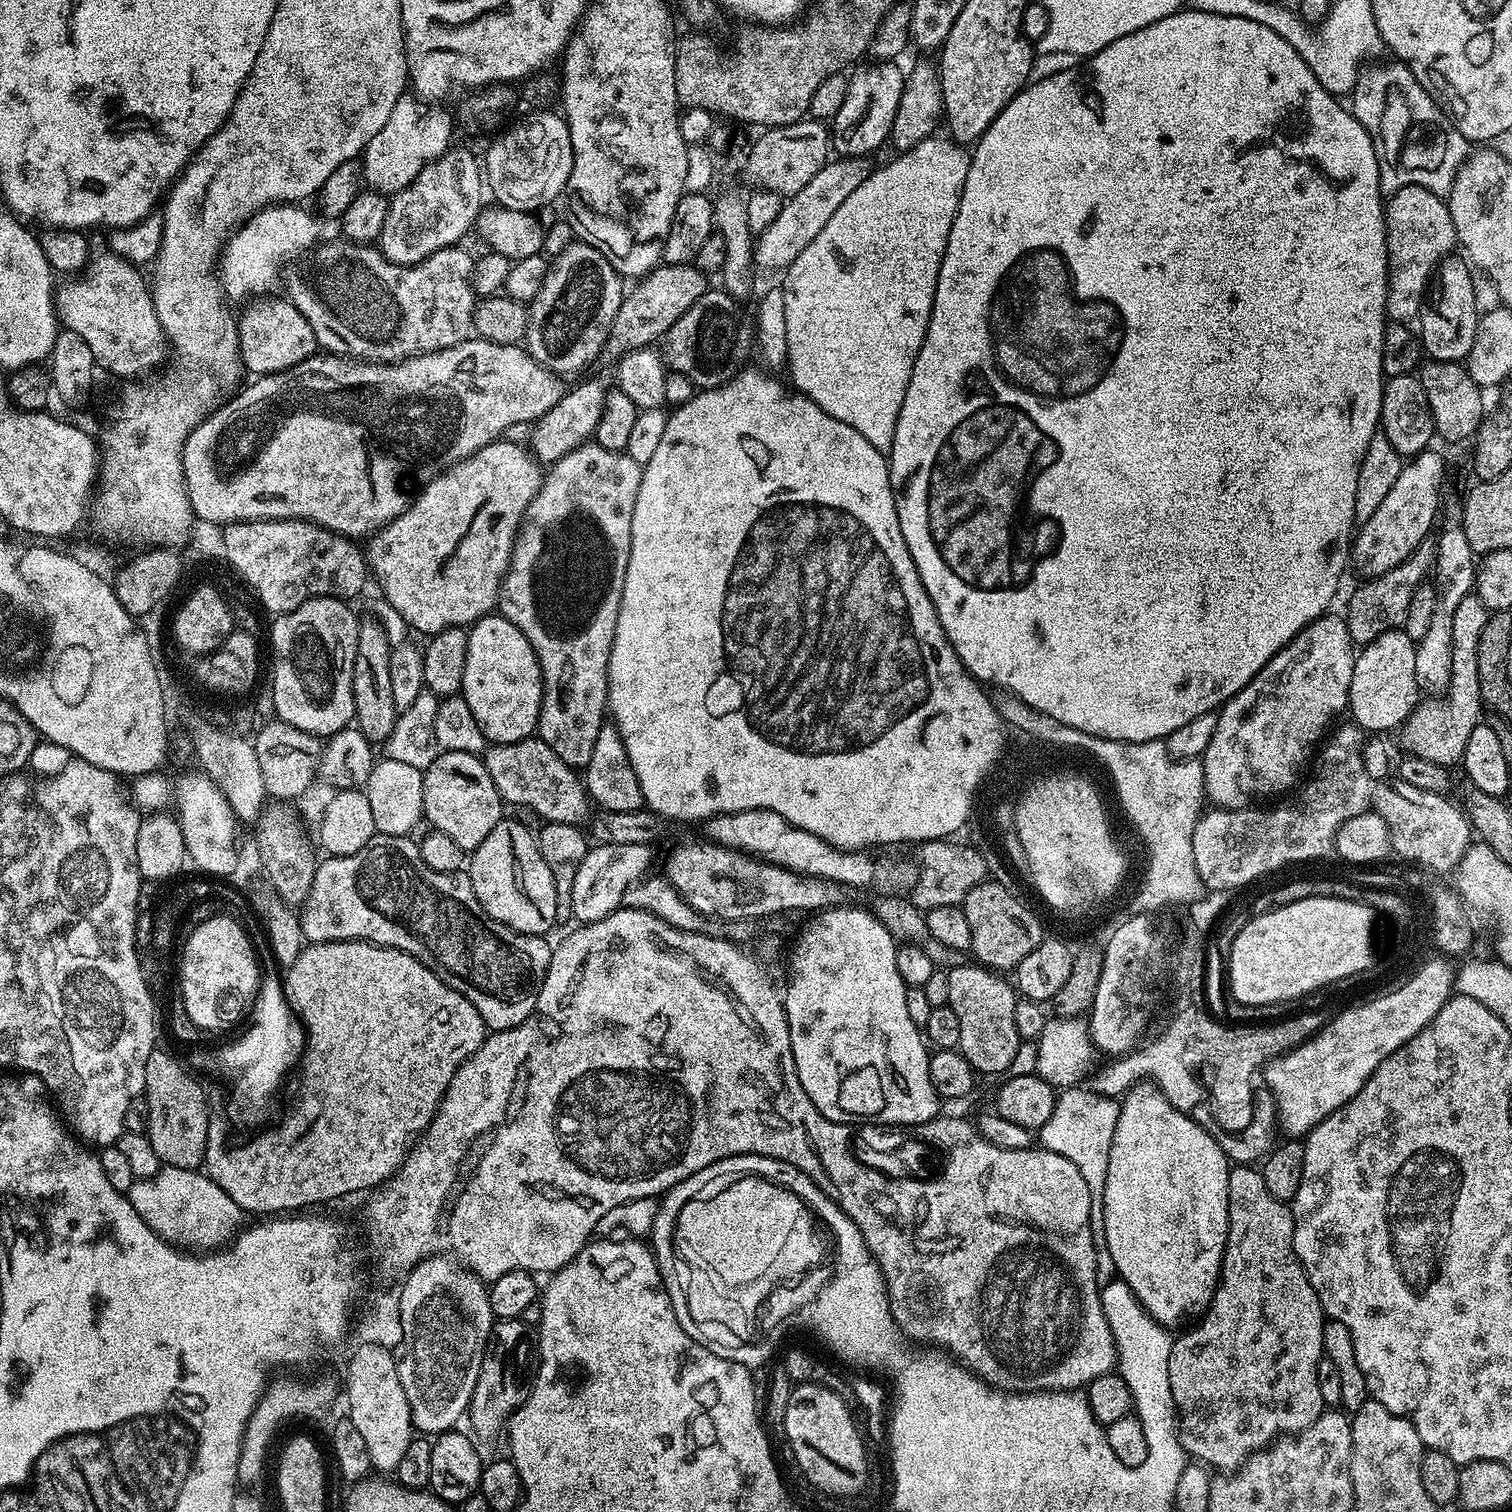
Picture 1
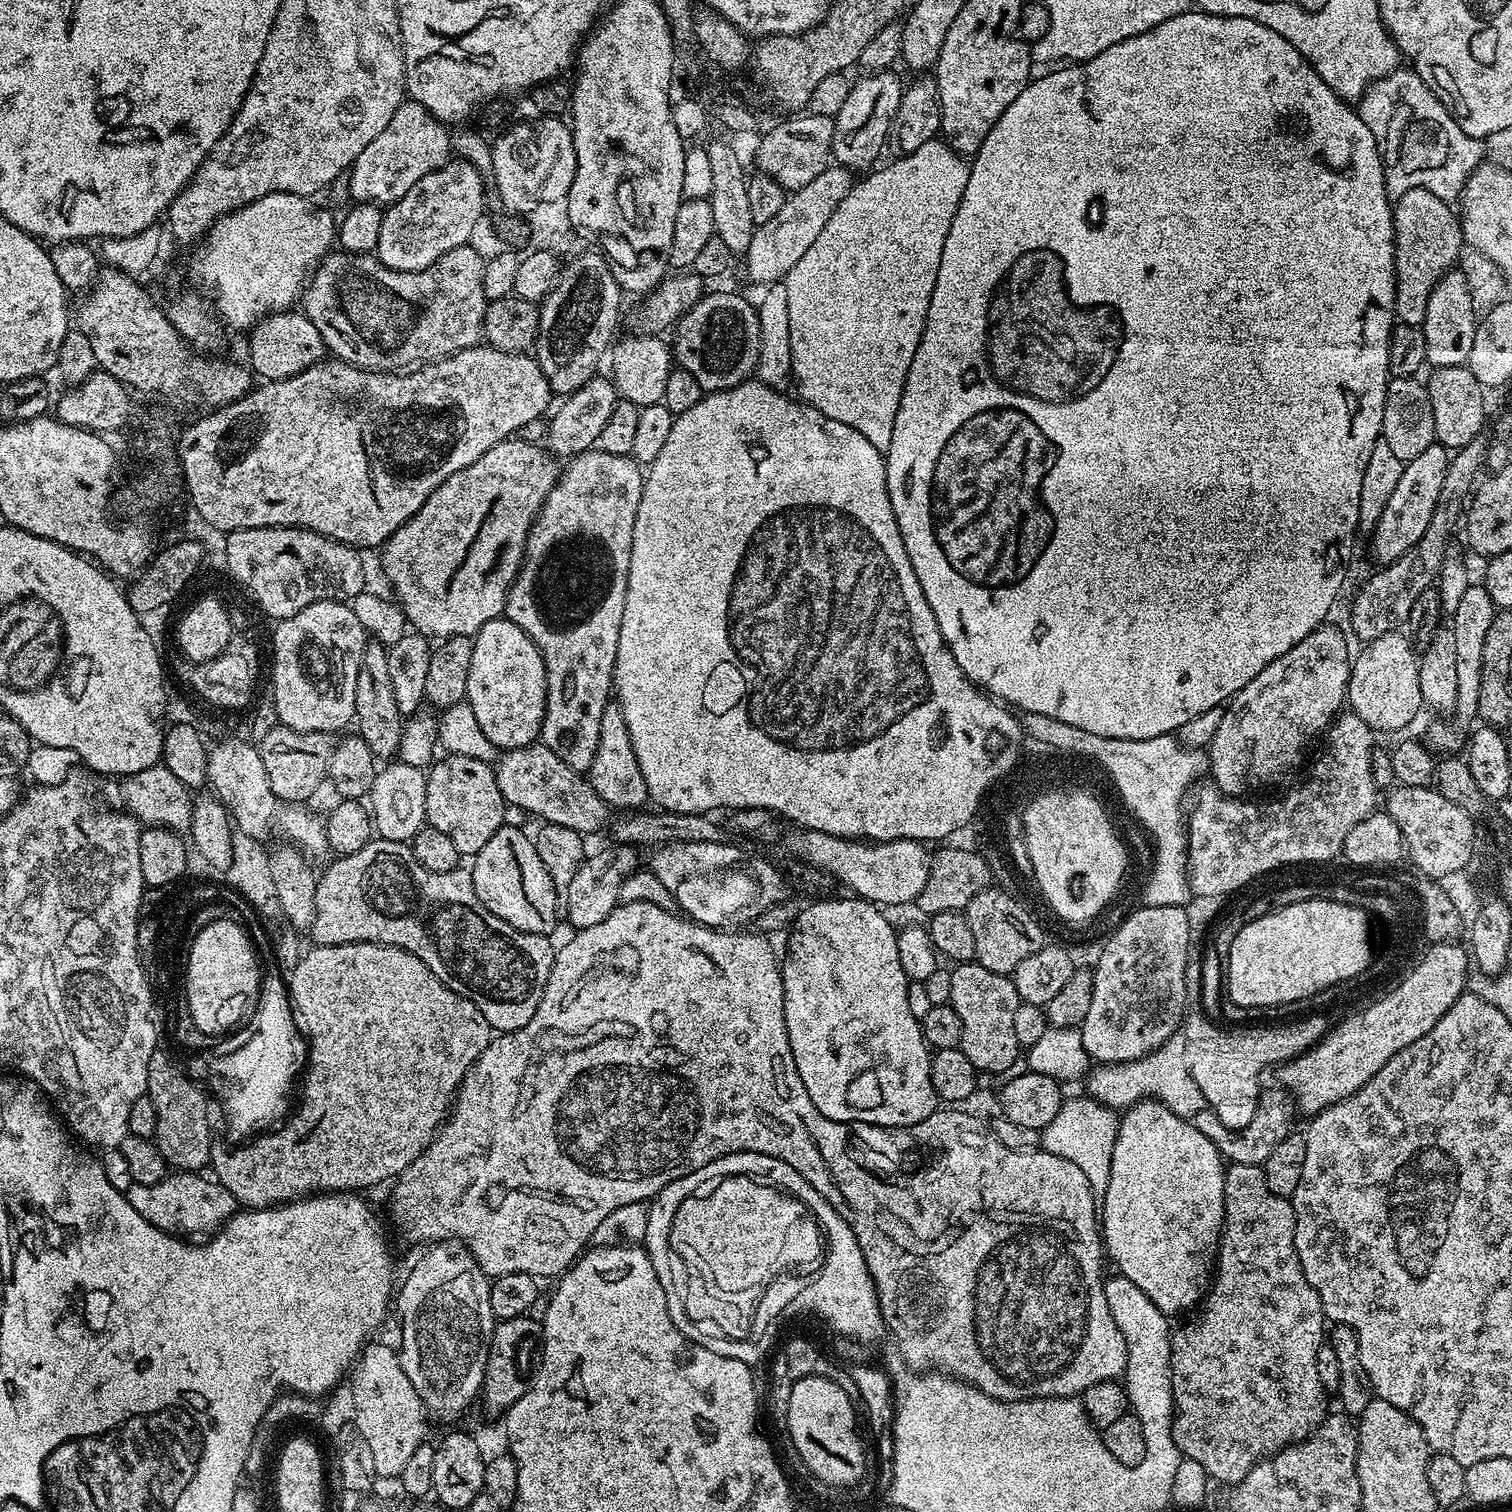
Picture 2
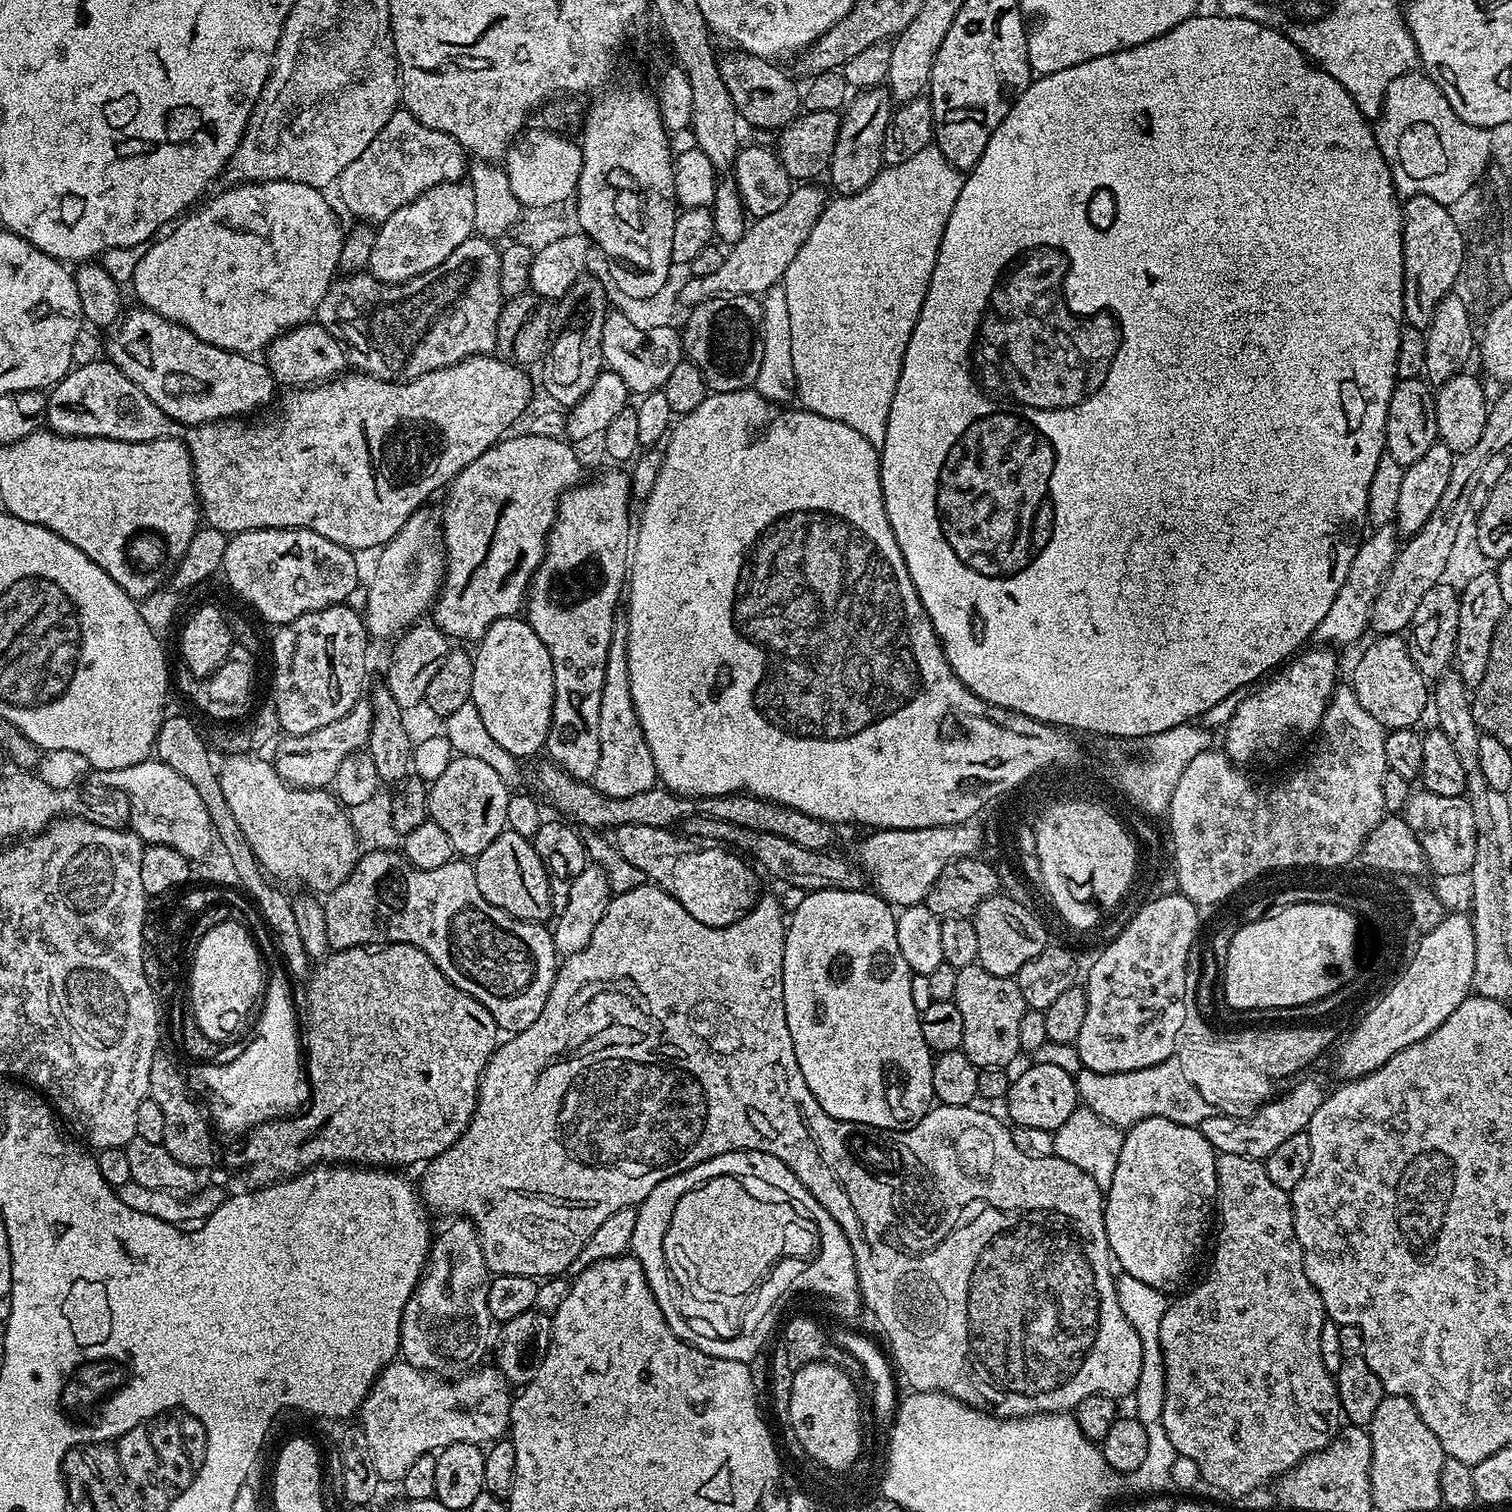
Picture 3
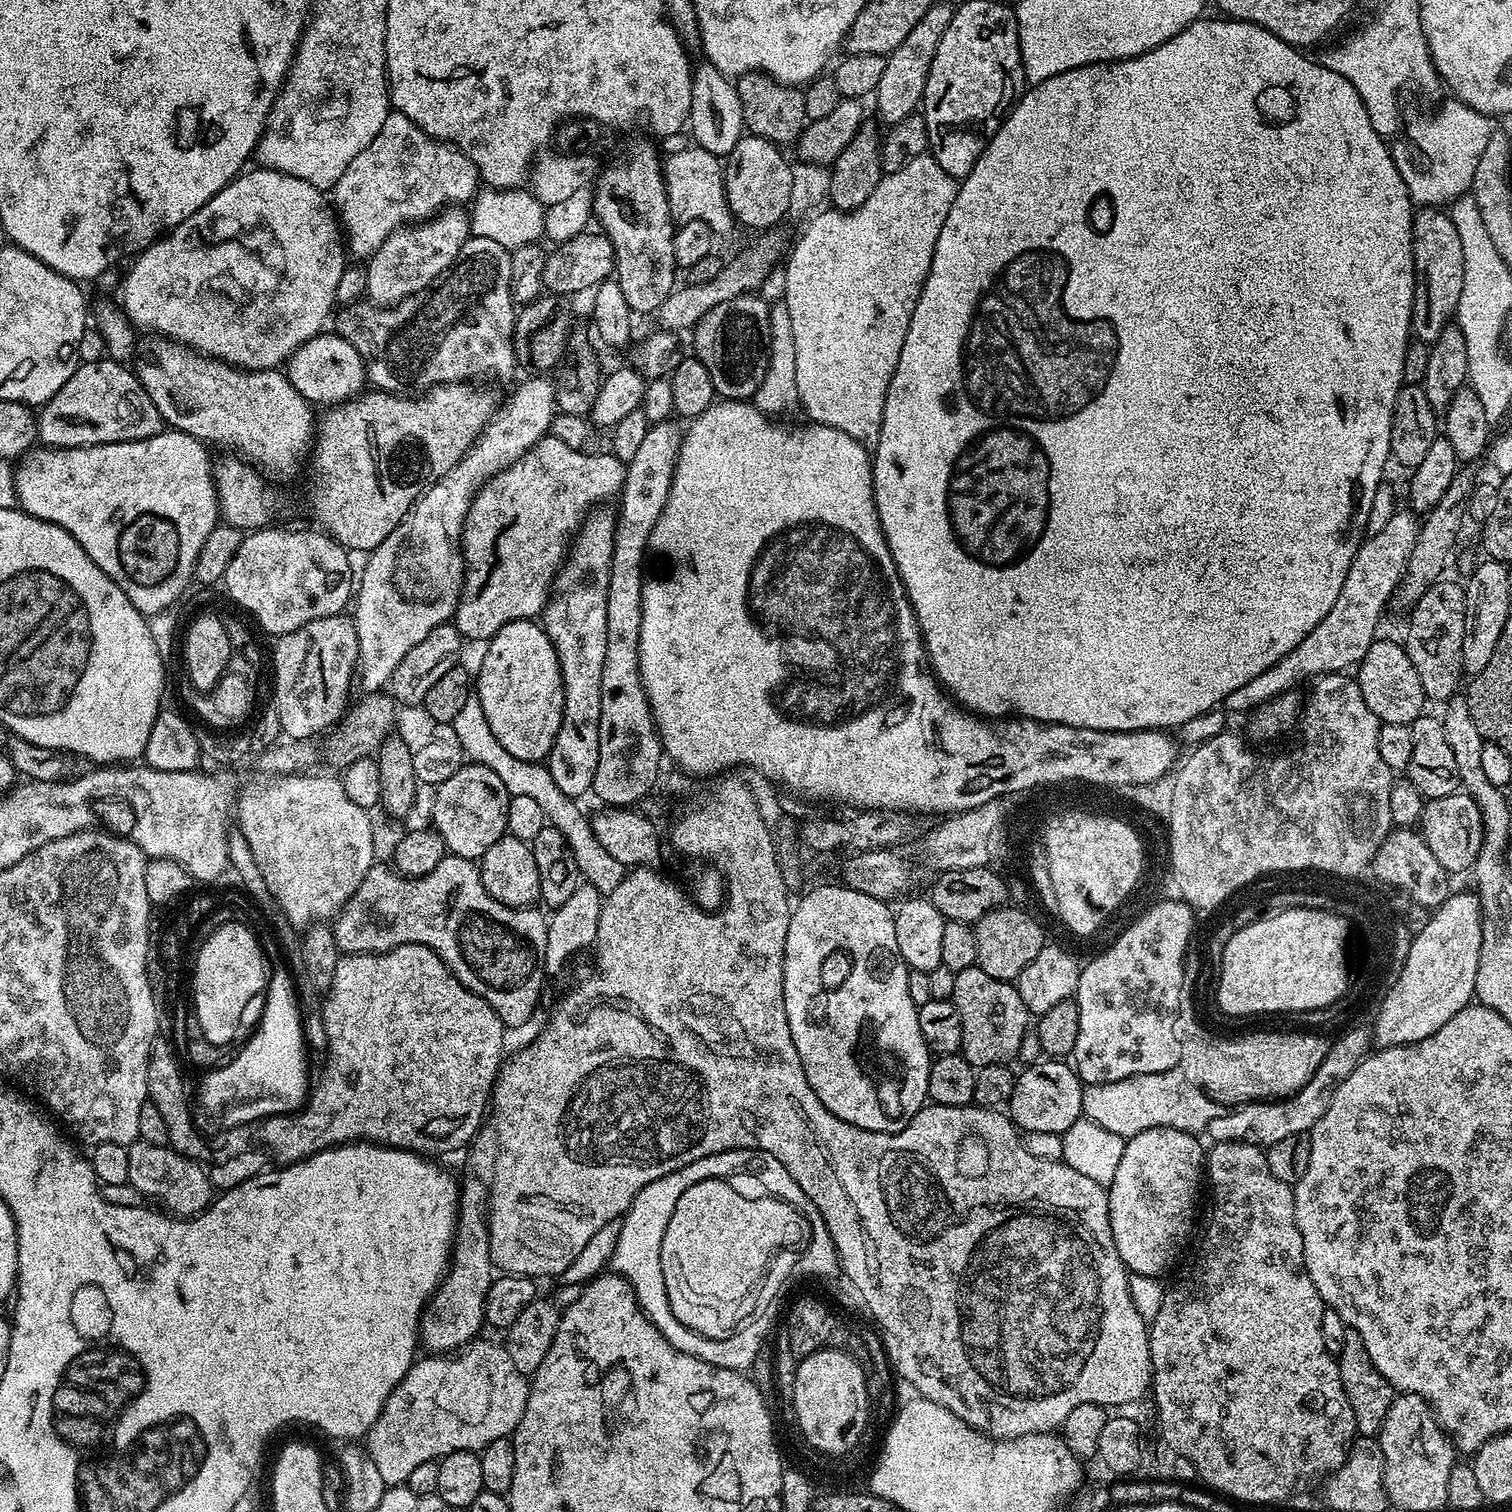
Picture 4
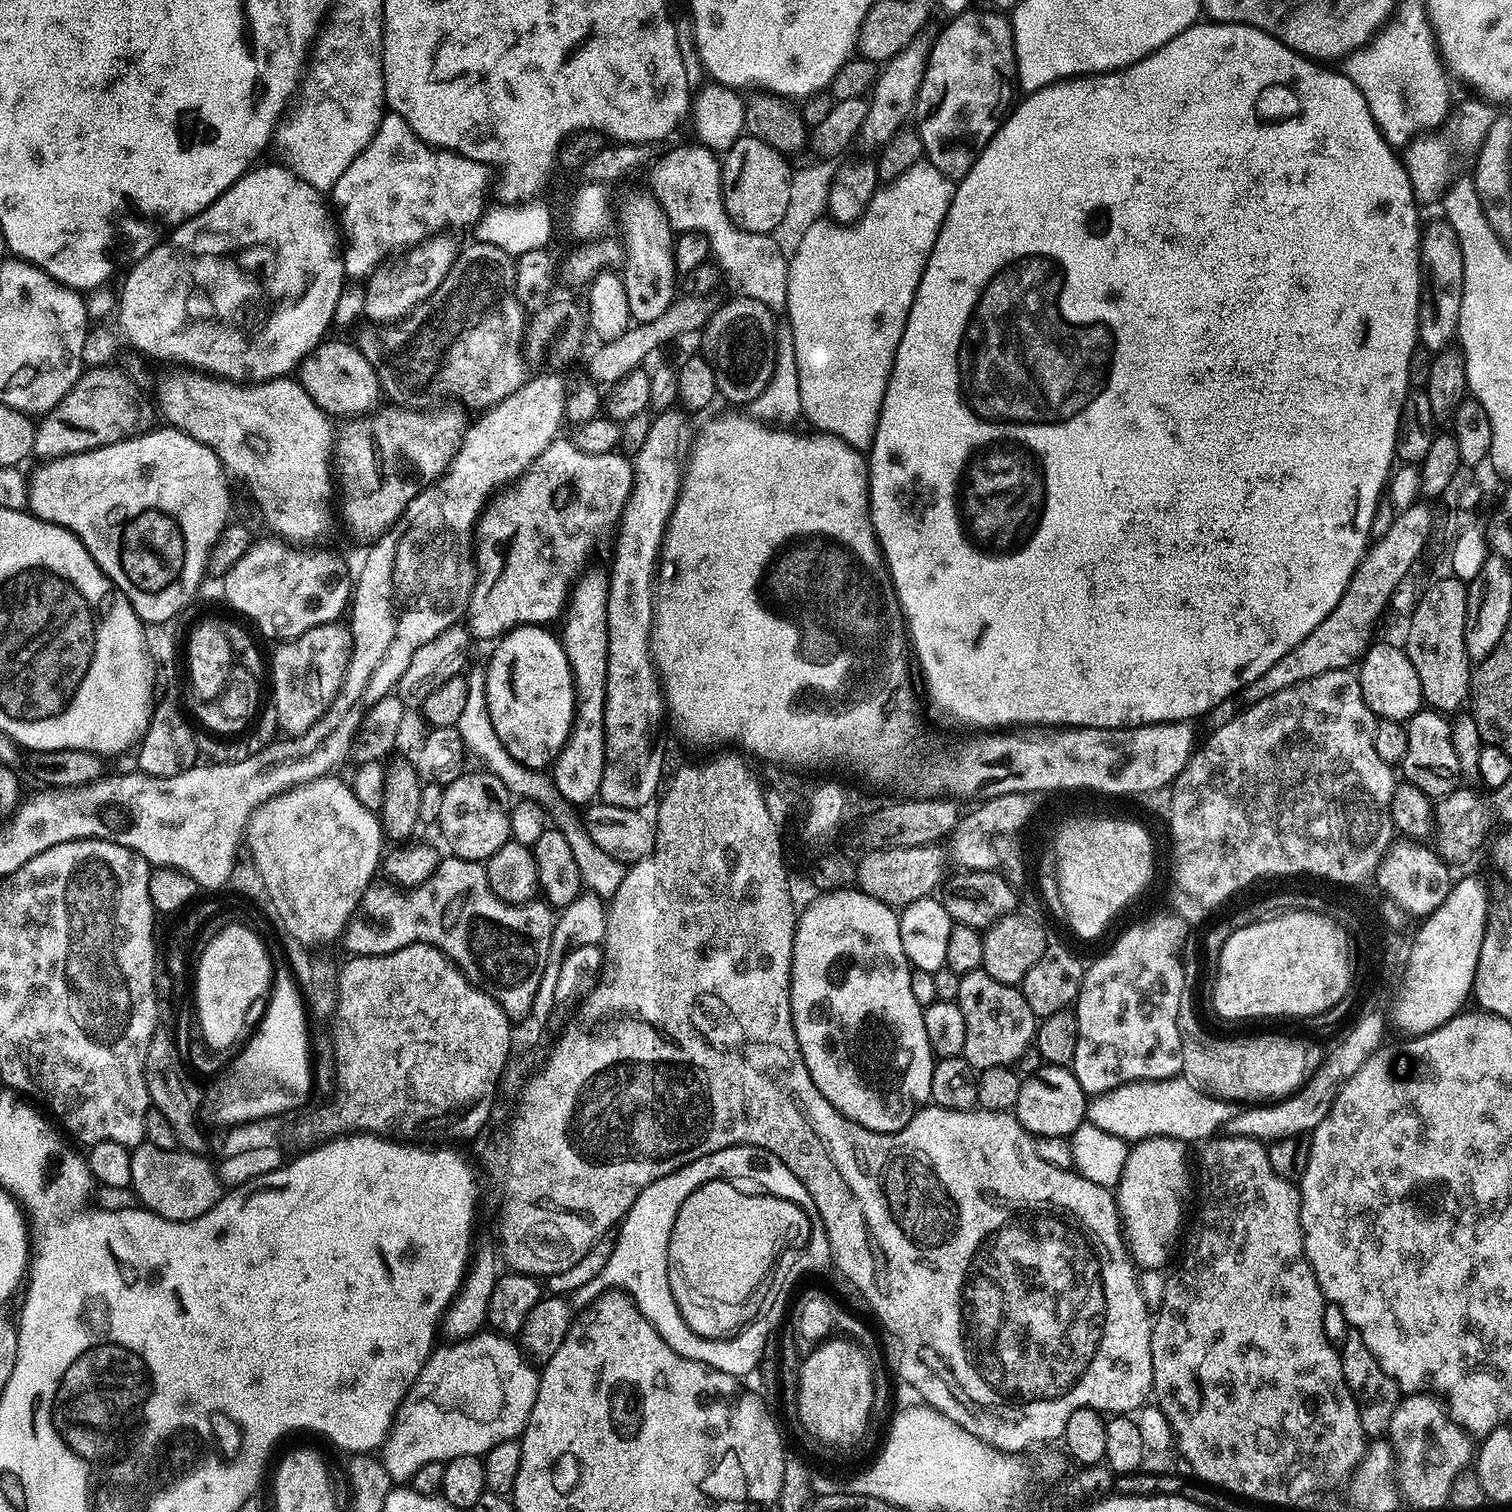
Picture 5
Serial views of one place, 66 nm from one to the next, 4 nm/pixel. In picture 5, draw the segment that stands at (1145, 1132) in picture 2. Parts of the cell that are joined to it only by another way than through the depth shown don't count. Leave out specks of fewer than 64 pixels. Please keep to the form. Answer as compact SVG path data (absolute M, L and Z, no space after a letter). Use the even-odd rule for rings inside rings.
M1150 1137L1148 1140L1142 1140L1139 1143L1133 1143L1128 1149L1128 1157L1126 1158L1125 1168L1122 1170L1119 1184L1114 1188L1114 1195L1116 1203L1120 1209L1120 1215L1122 1217L1122 1226L1126 1235L1126 1243L1128 1249L1132 1254L1133 1261L1141 1269L1157 1268L1161 1269L1164 1263L1168 1260L1168 1251L1172 1248L1172 1243L1176 1240L1176 1235L1180 1232L1180 1223L1184 1220L1184 1187L1188 1184L1188 1164L1190 1168L1190 1160L1187 1160L1188 1152L1186 1149L1185 1141L1173 1140L1170 1137Z

